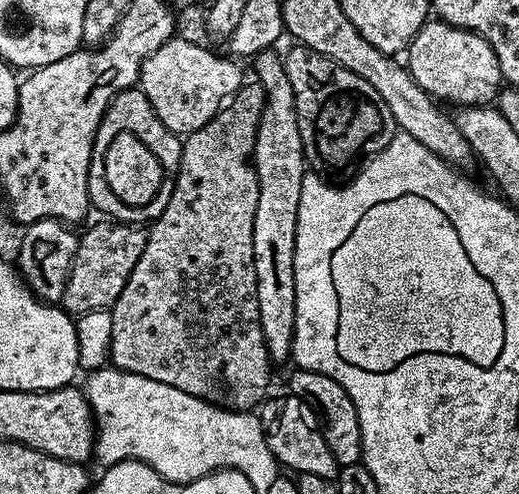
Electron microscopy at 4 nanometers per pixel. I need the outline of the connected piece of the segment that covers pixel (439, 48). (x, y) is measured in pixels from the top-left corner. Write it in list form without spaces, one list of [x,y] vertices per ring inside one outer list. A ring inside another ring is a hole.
[[[440,20],[426,21],[407,47],[407,67],[418,86],[430,97],[442,103],[454,102],[454,107],[488,106],[503,86],[499,60],[481,34],[452,26]]]

